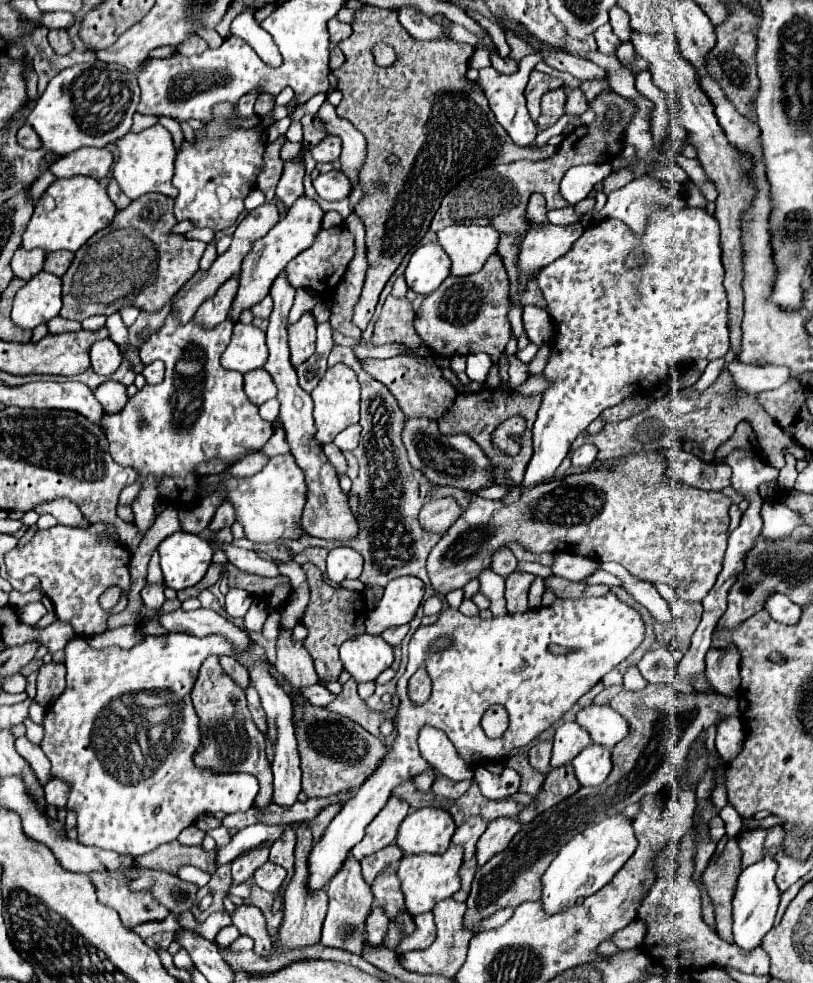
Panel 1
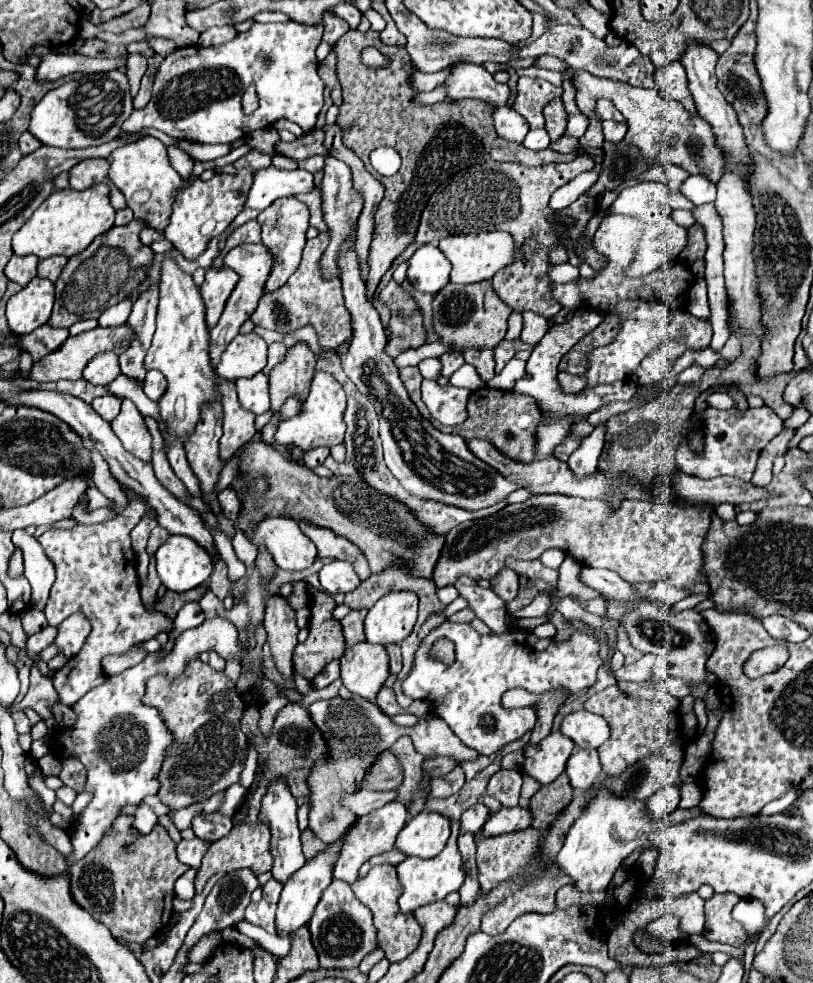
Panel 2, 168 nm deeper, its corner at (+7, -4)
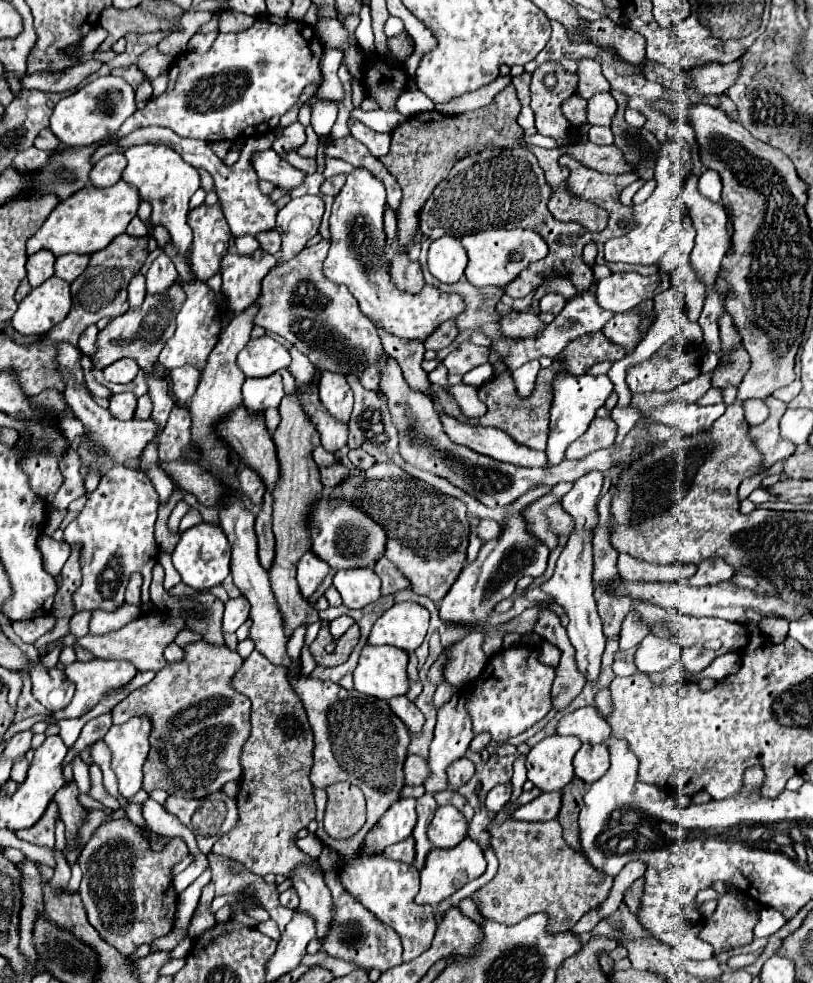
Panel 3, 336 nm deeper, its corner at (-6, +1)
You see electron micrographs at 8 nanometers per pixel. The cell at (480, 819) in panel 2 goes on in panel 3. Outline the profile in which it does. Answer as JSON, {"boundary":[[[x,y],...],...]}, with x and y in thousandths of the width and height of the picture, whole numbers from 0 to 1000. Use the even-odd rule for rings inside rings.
{"boundary":[[[629,796],[626,798],[614,798],[614,800],[609,800],[601,808],[599,808],[599,822],[604,824],[604,826],[614,826],[624,816],[626,816],[626,812],[629,812]]]}

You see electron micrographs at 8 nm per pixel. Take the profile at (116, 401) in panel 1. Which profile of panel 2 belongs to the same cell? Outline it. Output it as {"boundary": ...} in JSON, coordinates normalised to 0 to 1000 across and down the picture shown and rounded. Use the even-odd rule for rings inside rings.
{"boundary":[[[125,402],[113,408],[113,414],[128,428],[135,430],[148,420],[148,406],[143,402]]]}

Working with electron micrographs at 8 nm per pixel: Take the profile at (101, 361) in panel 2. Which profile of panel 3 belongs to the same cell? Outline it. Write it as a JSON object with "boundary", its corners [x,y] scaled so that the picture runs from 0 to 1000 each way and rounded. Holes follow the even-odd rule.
{"boundary":[[[144,366],[141,370],[127,374],[127,380],[129,380],[129,387],[132,389],[144,389],[144,391],[159,391],[171,378],[171,372],[166,366]]]}

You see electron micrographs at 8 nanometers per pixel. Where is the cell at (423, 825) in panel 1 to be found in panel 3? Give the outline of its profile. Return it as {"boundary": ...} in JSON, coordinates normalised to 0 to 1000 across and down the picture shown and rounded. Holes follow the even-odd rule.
{"boundary":[[[542,820],[525,842],[525,850],[535,863],[557,863],[574,850],[574,832],[557,820]]]}

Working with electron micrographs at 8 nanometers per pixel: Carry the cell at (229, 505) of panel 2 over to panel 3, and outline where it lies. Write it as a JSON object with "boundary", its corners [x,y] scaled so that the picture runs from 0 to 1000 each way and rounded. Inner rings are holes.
{"boundary":[[[296,476],[294,480],[294,496],[299,498],[299,503],[319,517],[323,513],[323,503],[328,498],[326,490],[319,486],[319,482],[309,476]]]}

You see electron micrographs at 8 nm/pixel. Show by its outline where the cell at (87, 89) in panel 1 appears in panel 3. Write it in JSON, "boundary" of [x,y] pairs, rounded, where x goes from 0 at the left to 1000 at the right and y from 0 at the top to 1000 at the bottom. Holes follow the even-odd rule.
{"boundary":[[[139,75],[122,77],[114,83],[105,85],[87,98],[73,102],[63,118],[63,134],[80,149],[107,149],[122,144],[129,138],[137,138],[146,132],[146,128],[166,114],[166,94],[164,90]]]}

